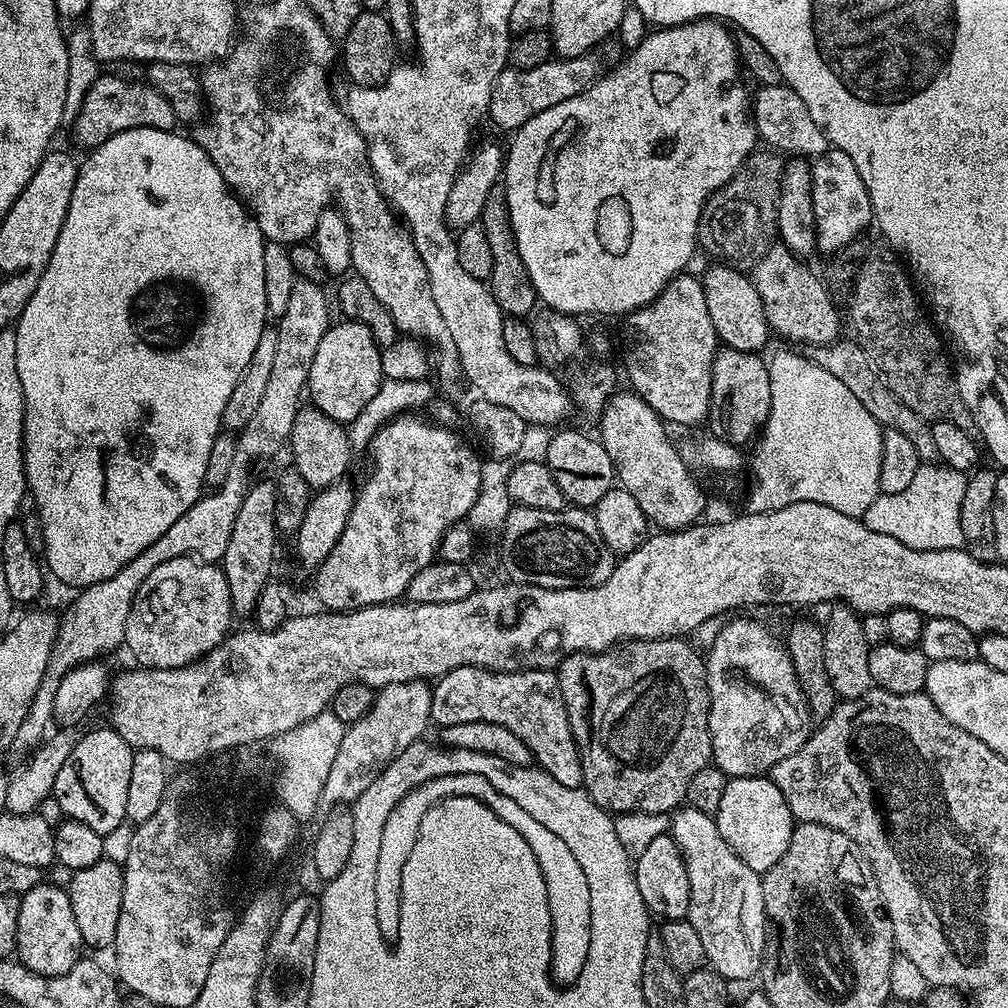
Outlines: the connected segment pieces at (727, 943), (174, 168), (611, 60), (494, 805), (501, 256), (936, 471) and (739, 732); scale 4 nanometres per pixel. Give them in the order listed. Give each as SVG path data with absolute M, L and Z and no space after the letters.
M681 806L671 813L670 835L686 862L686 874L690 878L690 910L686 918L702 941L707 967L729 982L748 980L751 976L753 979L764 963L764 947L768 945L768 918L764 915L761 873L750 870L750 866L746 866L730 846L726 846L726 838L718 834L715 815Z
M135 128L126 130L122 134L114 134L102 146L91 149L76 176L76 181L70 184L70 206L66 210L66 222L62 222L62 234L58 234L58 242L54 242L54 254L50 254L50 262L38 278L38 286L34 294L26 302L19 320L14 325L16 333L16 361L18 362L18 382L22 382L22 394L24 395L24 483L30 493L30 500L36 503L35 515L39 517L41 532L44 535L45 546L42 553L46 561L46 568L52 572L64 584L69 584L72 590L89 588L92 584L102 582L106 578L114 578L122 566L126 566L150 542L158 542L190 506L194 506L205 491L206 466L210 462L210 446L214 446L216 437L222 432L222 414L226 410L226 402L230 402L230 394L234 386L238 386L238 378L242 378L242 370L246 370L246 362L250 362L250 354L258 346L258 338L262 338L266 325L269 323L268 307L266 306L266 277L262 267L262 254L264 253L265 239L260 232L260 227L255 216L240 202L239 196L229 188L227 182L218 174L218 166L214 166L212 159L206 154L206 150L195 139L179 136L179 131L154 130L153 128Z
M609 38L584 56L575 56L569 60L553 58L547 60L542 66L534 66L534 70L522 70L521 68L505 67L498 74L496 85L492 91L492 97L488 103L487 115L500 128L515 130L530 122L542 110L550 110L558 106L566 98L574 98L574 94L582 94L595 80L602 79L607 72L612 71L626 55L626 47L617 38Z
M450 774L442 778L427 780L417 788L409 788L397 799L390 818L386 818L386 826L382 830L382 850L378 854L376 867L376 921L382 930L384 939L395 941L400 921L400 895L402 894L402 866L406 866L406 858L410 858L410 850L414 850L414 842L418 838L418 826L422 826L422 818L435 804L448 800L452 796L469 796L482 802L502 822L510 822L522 838L526 838L526 846L534 850L534 858L538 858L538 866L542 870L542 878L546 882L548 895L548 913L552 919L552 967L550 975L557 985L567 986L575 982L582 974L582 966L586 966L586 958L590 954L590 930L592 929L592 911L590 910L590 885L586 883L586 874L582 874L582 866L578 866L578 858L570 854L570 846L554 834L534 814L522 810L514 798L506 798L485 776L478 774Z
M496 183L490 190L490 194L486 194L486 206L482 210L478 223L486 230L486 239L490 241L490 255L494 258L494 270L490 281L494 302L498 302L505 317L527 317L529 315L527 312L532 307L537 307L538 297L530 280L530 274L518 252L503 183Z
M921 464L913 481L899 494L876 496L863 514L864 525L887 534L911 549L940 550L963 547L961 506L967 475L941 464Z
M732 620L712 640L712 649L706 652L706 671L708 673L708 697L710 698L710 710L708 711L708 725L710 726L710 742L712 743L712 760L715 767L720 768L728 777L734 776L758 776L767 773L775 764L781 764L790 754L794 754L810 735L808 720L808 700L796 679L796 671L792 665L792 658L788 655L788 649L783 643L776 644L776 640L756 620Z

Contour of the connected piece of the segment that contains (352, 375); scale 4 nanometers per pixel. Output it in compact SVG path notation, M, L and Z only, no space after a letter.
M347 318L329 323L326 334L322 334L322 342L318 342L318 350L314 354L314 362L310 362L307 395L312 395L311 407L322 410L339 424L349 425L366 402L378 394L385 376L382 370L382 349L374 342L374 334L362 326L362 322L354 322Z

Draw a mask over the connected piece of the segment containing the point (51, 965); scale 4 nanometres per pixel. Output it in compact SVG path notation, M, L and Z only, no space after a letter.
M45 882L20 897L15 950L19 963L26 965L34 974L61 976L82 959L84 951L82 934L74 919L67 887L60 885L59 888L56 884Z

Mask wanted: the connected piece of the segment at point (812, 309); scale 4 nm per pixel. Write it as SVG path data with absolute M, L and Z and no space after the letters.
M776 242L751 269L750 275L758 290L758 298L762 298L762 310L766 310L769 329L796 344L815 346L835 335L836 316L832 311L828 285L804 264L807 263L795 252Z

